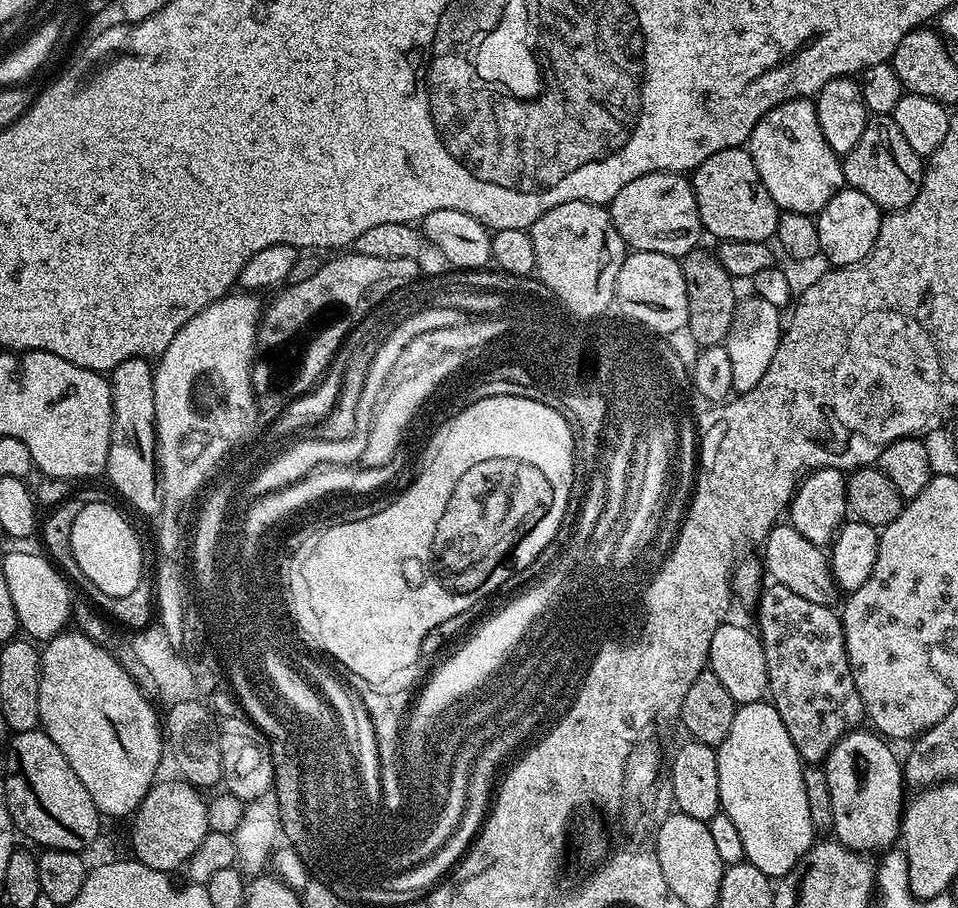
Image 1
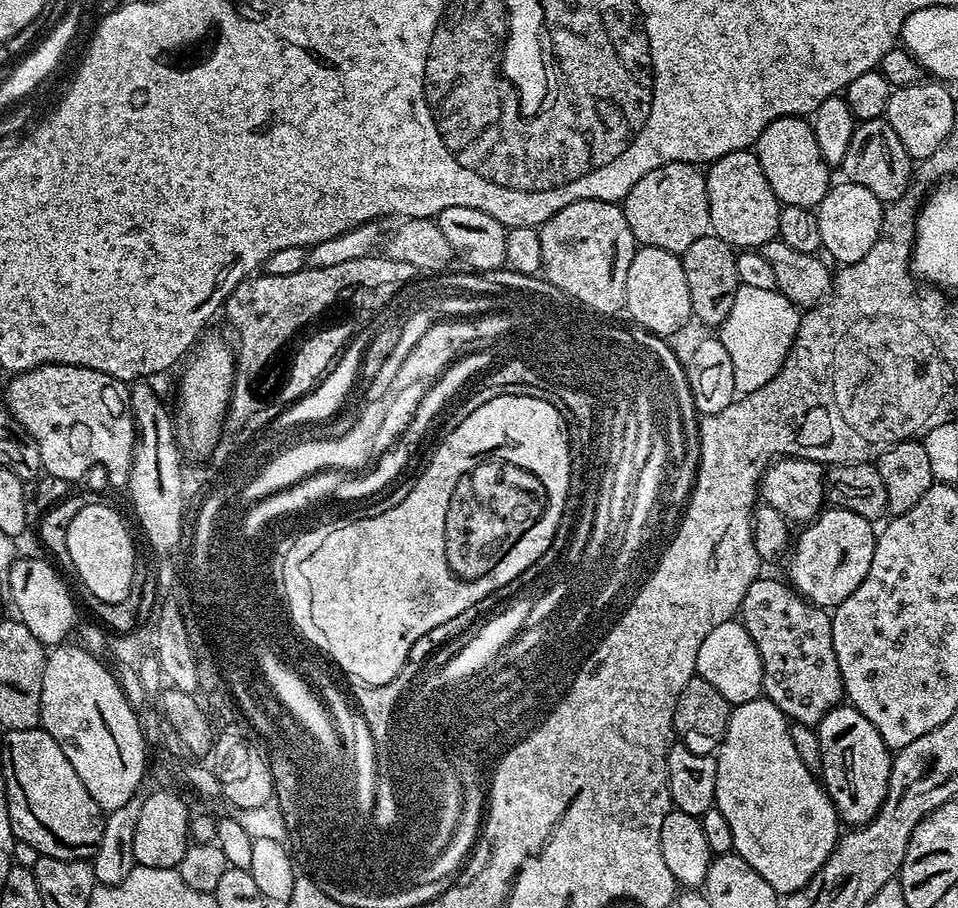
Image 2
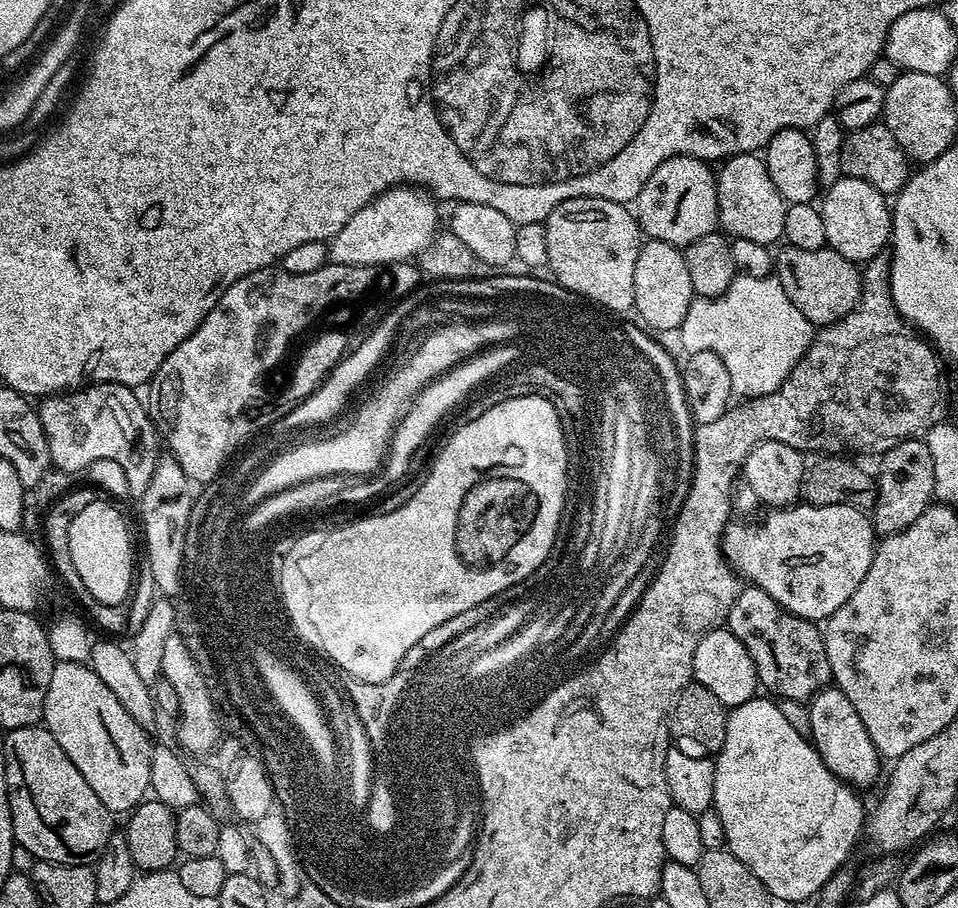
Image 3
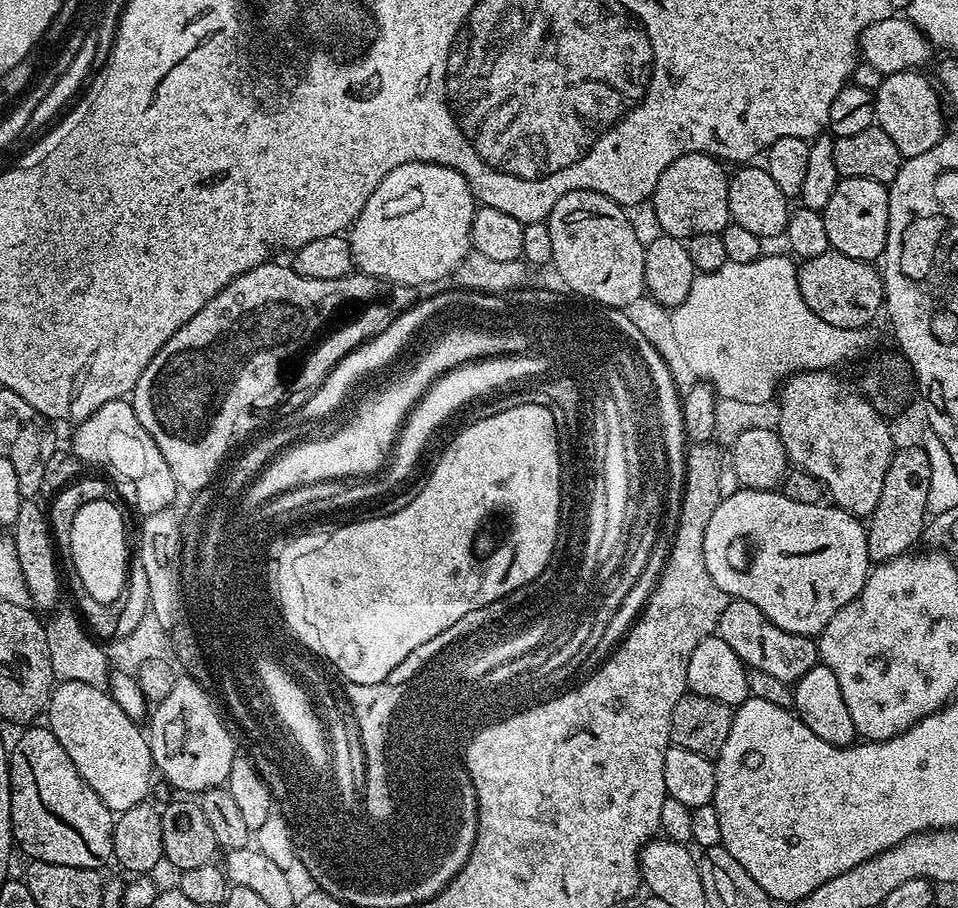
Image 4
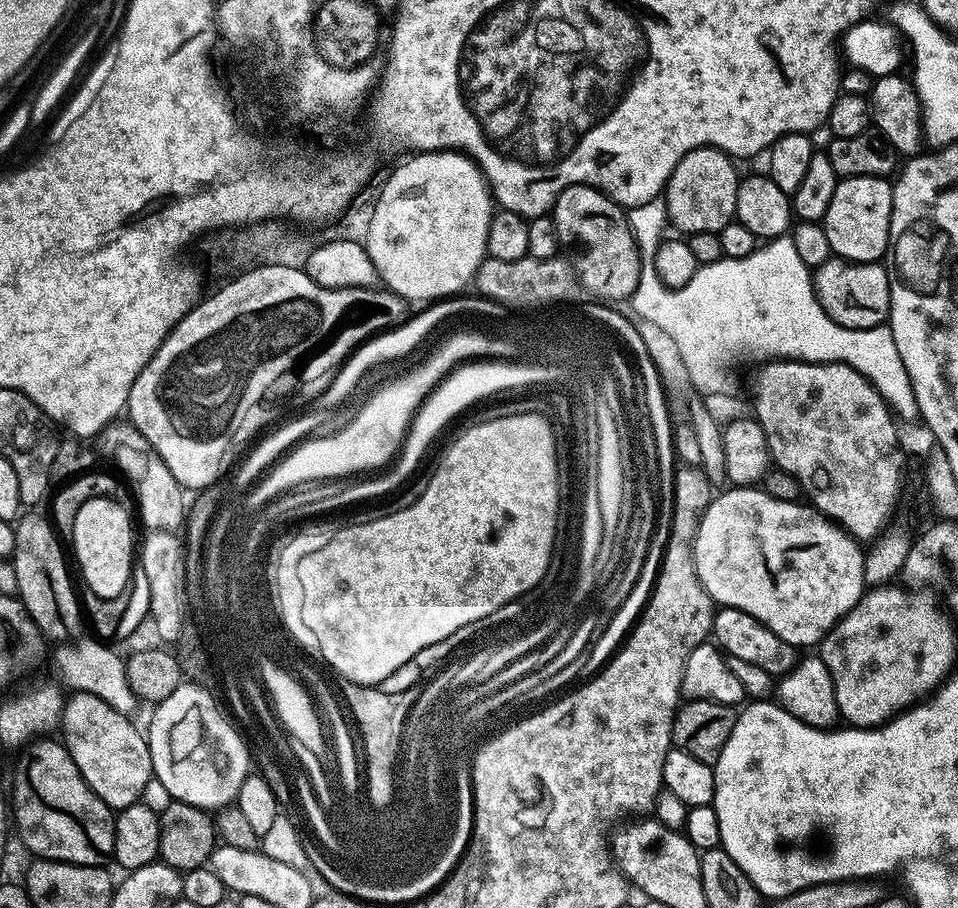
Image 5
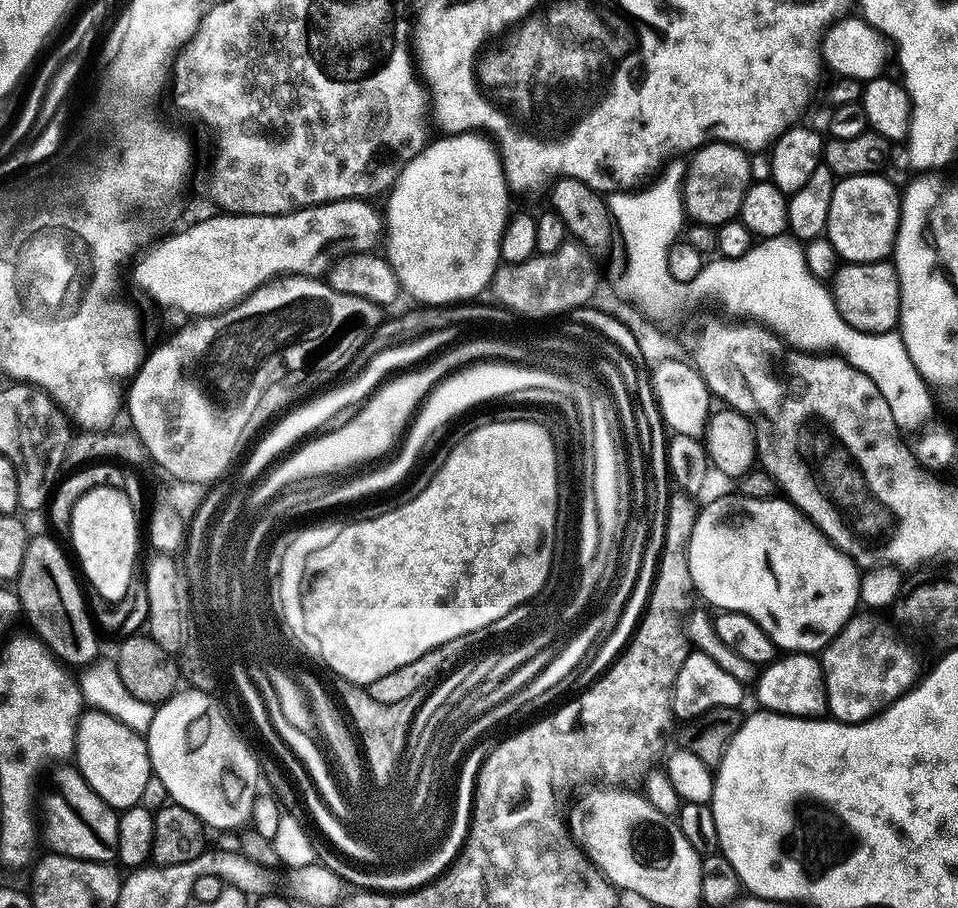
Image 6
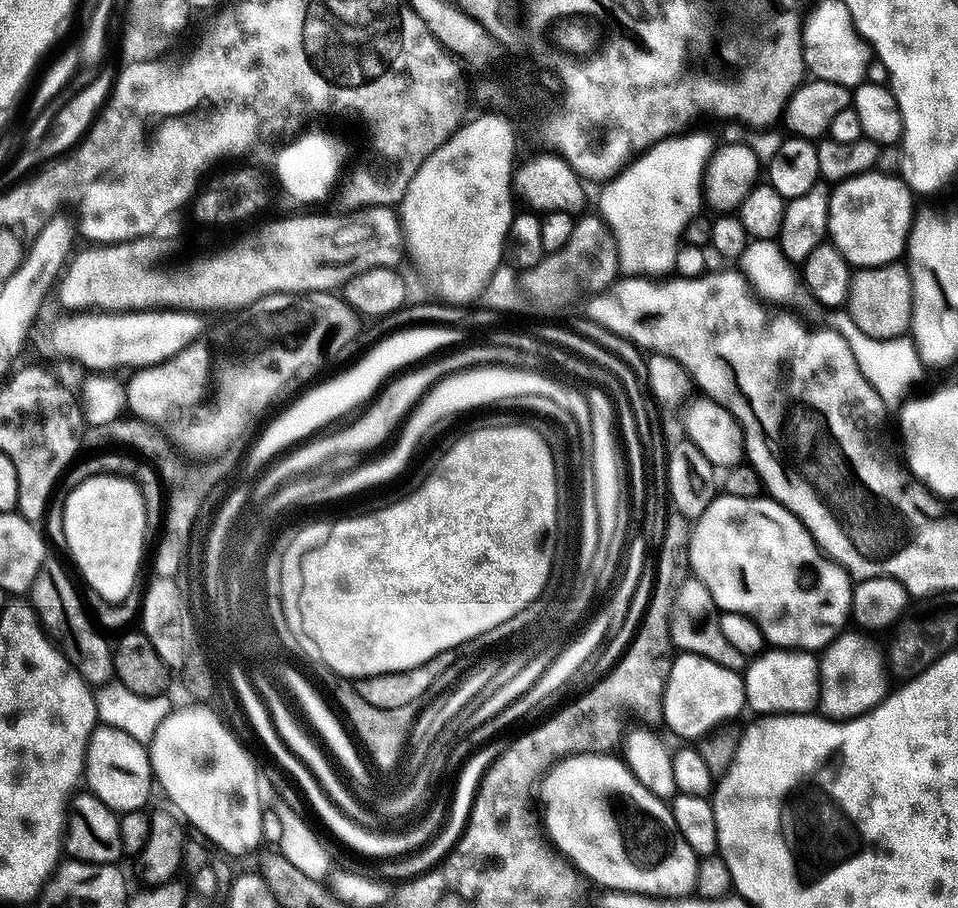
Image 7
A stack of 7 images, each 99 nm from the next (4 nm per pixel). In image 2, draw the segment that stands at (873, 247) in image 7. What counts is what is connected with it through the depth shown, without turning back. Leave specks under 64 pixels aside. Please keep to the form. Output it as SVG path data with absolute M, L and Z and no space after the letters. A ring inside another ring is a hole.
M833 183L829 187L815 213L818 230L822 230L823 251L828 251L837 260L837 265L843 266L866 258L866 254L870 254L870 246L880 240L885 205L878 198L874 198L874 194L866 190L866 186L839 183Z

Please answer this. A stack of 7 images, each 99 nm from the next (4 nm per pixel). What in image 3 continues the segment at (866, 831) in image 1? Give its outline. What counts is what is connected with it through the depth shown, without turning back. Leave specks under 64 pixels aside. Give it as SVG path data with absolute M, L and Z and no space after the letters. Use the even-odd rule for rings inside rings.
M829 686L816 693L808 704L808 717L812 731L811 744L837 780L861 790L870 787L879 778L882 763L880 752L874 742L870 742L870 734L866 734L866 726L862 718L858 718L858 710L854 710L850 698L846 698L840 688Z

